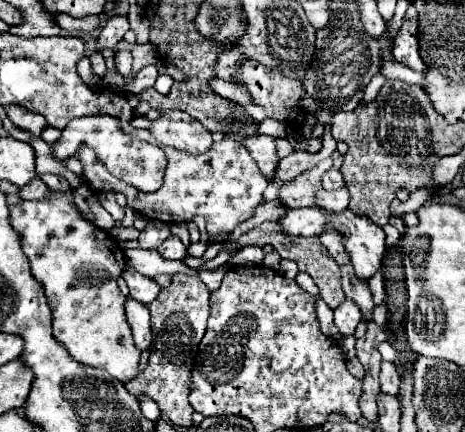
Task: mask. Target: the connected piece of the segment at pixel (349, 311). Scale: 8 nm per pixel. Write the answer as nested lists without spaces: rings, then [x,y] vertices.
[[[348,299],[334,309],[334,325],[338,327],[340,335],[344,335],[344,337],[354,335],[354,329],[360,323],[360,319],[362,319],[360,309],[356,307],[356,303],[352,303]]]

